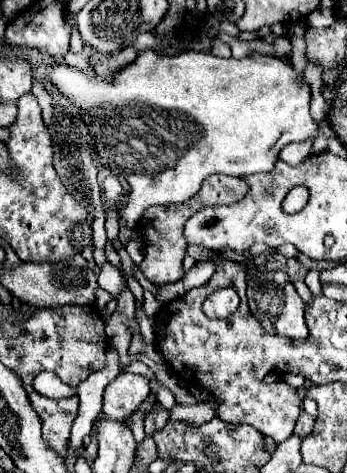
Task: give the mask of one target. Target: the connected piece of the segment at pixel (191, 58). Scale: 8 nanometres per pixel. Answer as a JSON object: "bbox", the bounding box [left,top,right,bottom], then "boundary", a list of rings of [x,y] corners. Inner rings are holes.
{"bbox":[48,50,318,226],"boundary":[[[146,50],[136,58],[136,62],[132,62],[128,68],[124,68],[124,72],[118,72],[112,84],[102,80],[100,76],[90,78],[90,76],[82,74],[80,70],[66,66],[66,64],[50,66],[48,78],[52,84],[56,84],[56,88],[62,96],[70,98],[74,104],[78,104],[82,108],[82,116],[88,116],[88,130],[96,136],[96,152],[102,158],[102,164],[106,168],[110,168],[114,174],[122,174],[128,180],[128,184],[132,186],[130,202],[124,210],[124,218],[130,226],[136,226],[142,212],[154,204],[182,204],[182,202],[190,200],[200,190],[202,180],[208,178],[210,174],[226,174],[226,176],[240,176],[242,178],[248,174],[256,174],[256,172],[270,172],[278,160],[280,150],[286,144],[298,142],[298,140],[308,140],[308,138],[314,138],[318,134],[318,124],[314,124],[310,118],[310,86],[304,80],[304,76],[296,74],[296,70],[292,68],[290,62],[286,62],[282,58],[258,54],[258,52],[252,52],[252,54],[236,60],[236,58],[218,58],[214,54],[194,52],[194,50],[176,54],[176,56],[158,56],[154,50]]]}

